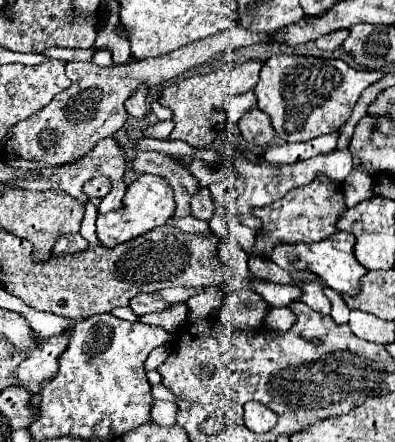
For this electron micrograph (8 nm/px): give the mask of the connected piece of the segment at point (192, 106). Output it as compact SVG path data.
M247 61L243 65L233 65L233 67L225 65L213 73L179 79L171 83L169 87L165 87L159 93L159 101L165 107L173 109L173 123L175 123L175 129L169 135L169 139L185 141L197 149L203 149L205 145L213 143L213 139L217 137L219 131L223 131L225 121L227 121L223 99L227 95L237 95L237 93L245 93L253 89L259 81L259 69L261 69L261 61Z

